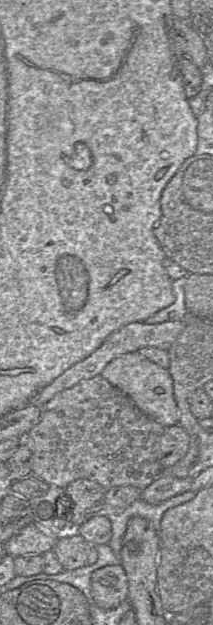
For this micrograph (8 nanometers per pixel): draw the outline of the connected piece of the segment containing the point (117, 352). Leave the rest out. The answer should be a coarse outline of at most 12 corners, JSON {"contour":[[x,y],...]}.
{"contour":[[184,321],[132,322],[41,389],[39,407],[144,347],[168,350]]}

